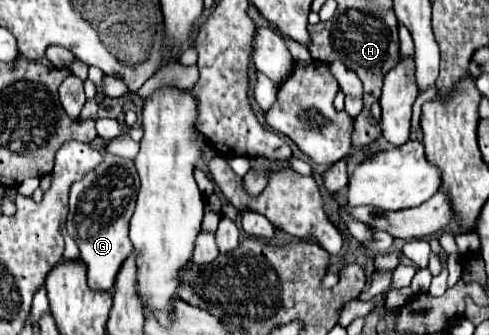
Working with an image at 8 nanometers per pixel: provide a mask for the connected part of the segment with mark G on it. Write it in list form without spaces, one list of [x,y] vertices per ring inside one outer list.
[[[106,154],[104,162],[96,170],[88,172],[80,182],[72,184],[66,228],[80,248],[80,258],[86,264],[88,286],[92,290],[112,290],[120,264],[124,264],[124,260],[132,254],[128,222],[136,206],[138,188],[140,178],[136,174],[134,162],[112,154]]]

